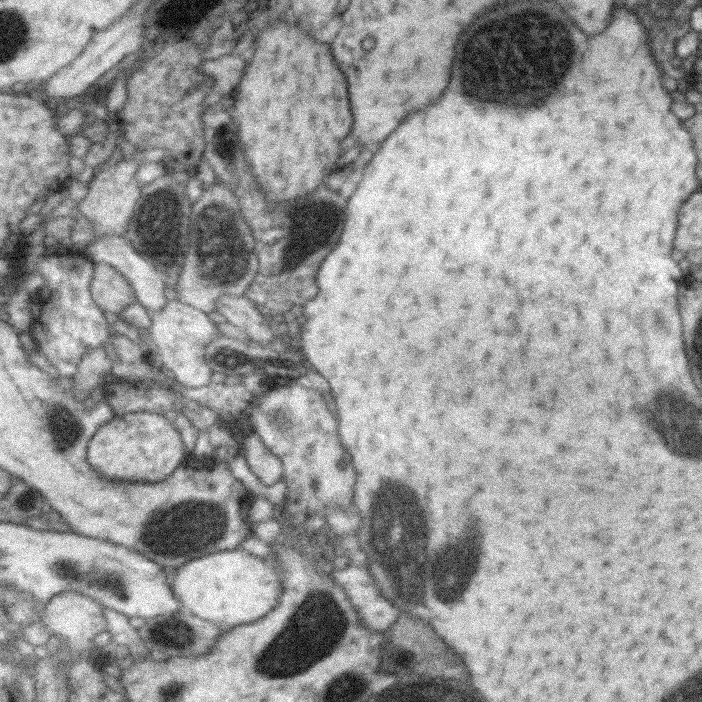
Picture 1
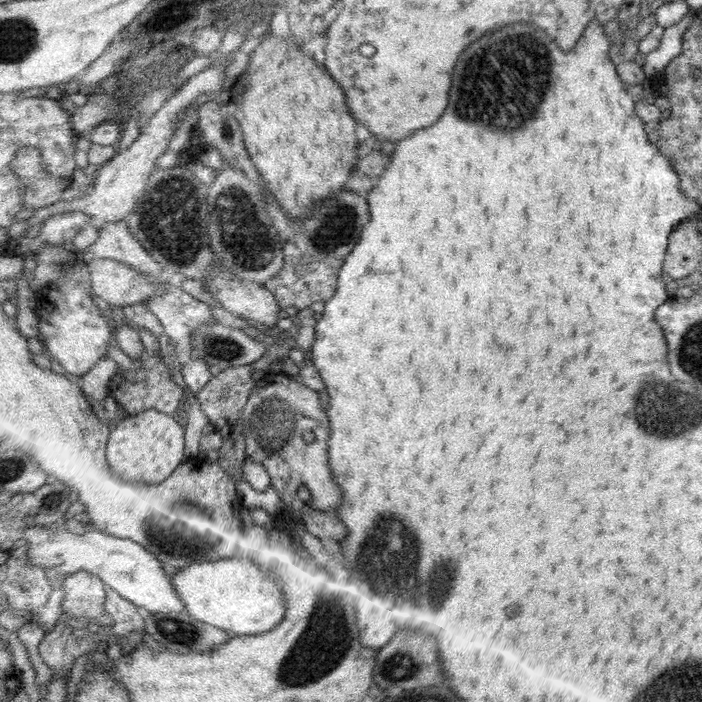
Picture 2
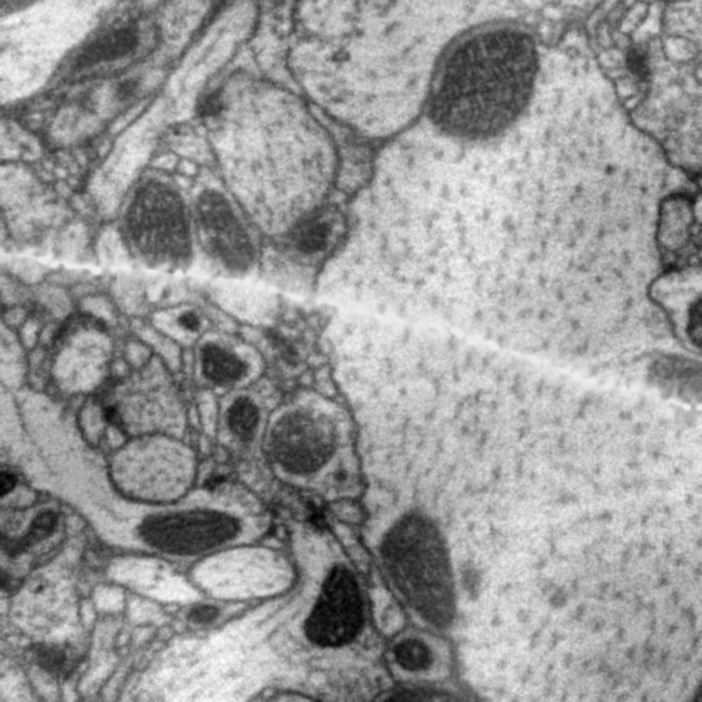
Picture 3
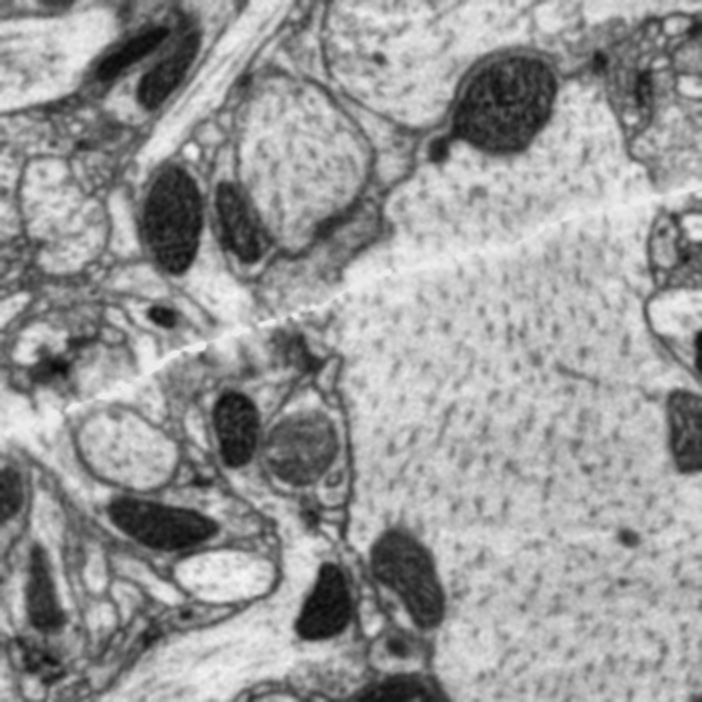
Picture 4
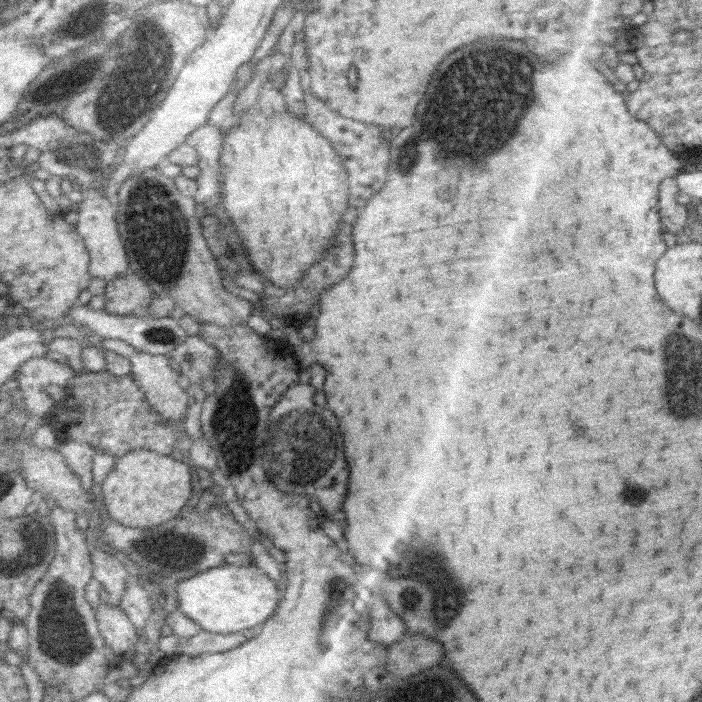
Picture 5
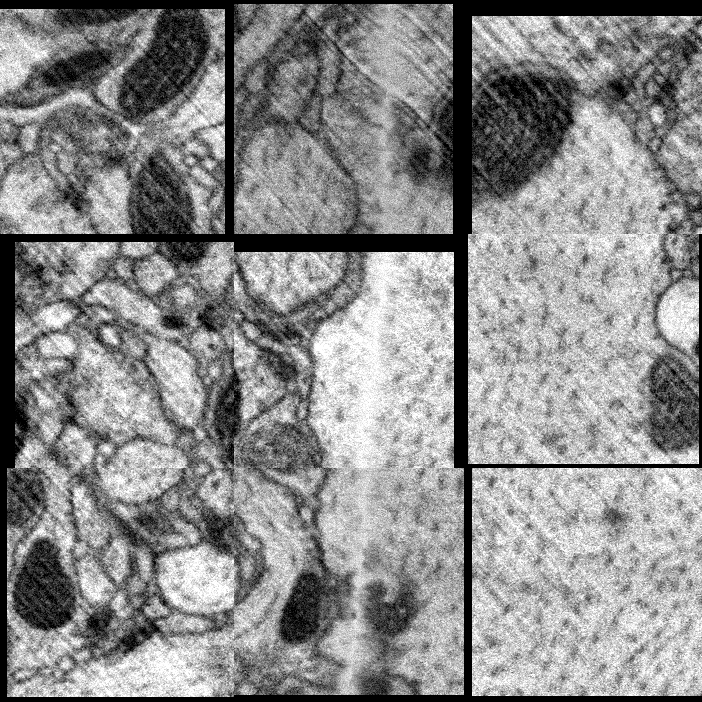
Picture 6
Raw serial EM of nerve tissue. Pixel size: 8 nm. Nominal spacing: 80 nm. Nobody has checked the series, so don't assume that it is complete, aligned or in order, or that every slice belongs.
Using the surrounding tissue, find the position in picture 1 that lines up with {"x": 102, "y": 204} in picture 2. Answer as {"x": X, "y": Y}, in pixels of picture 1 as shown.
{"x": 99, "y": 205}

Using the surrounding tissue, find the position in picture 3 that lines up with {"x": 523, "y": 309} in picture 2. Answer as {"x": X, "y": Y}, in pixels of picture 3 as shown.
{"x": 512, "y": 299}

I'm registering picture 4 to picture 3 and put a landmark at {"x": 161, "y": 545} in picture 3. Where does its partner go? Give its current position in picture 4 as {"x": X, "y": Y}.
{"x": 144, "y": 537}

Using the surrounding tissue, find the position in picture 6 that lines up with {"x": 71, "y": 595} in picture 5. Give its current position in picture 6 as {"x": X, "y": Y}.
{"x": 53, "y": 559}

